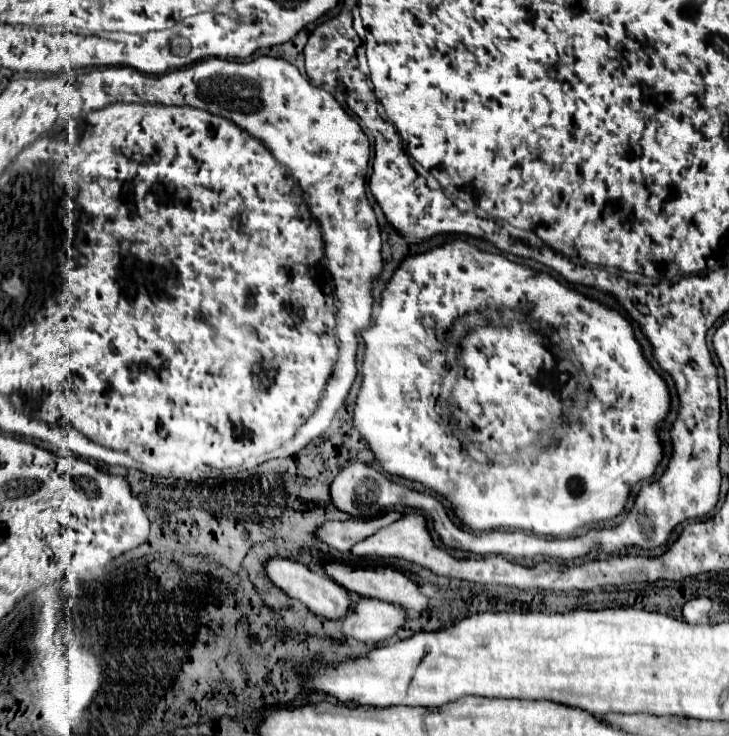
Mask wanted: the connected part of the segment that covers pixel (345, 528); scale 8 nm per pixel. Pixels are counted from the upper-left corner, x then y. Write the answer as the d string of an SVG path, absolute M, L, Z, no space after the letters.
M388 511L388 513L382 513L380 517L374 517L374 519L368 519L368 521L362 521L362 519L326 521L316 531L316 535L318 535L318 539L322 539L324 543L328 543L330 547L334 547L338 551L350 551L352 545L356 545L364 537L370 537L372 533L390 525L392 521L398 521L400 517L404 517L404 513Z

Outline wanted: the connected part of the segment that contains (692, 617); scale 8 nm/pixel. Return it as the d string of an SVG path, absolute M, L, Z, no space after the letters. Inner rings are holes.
M696 597L696 599L690 599L686 605L684 605L684 619L688 623L700 623L712 609L712 601L706 599L706 597Z

